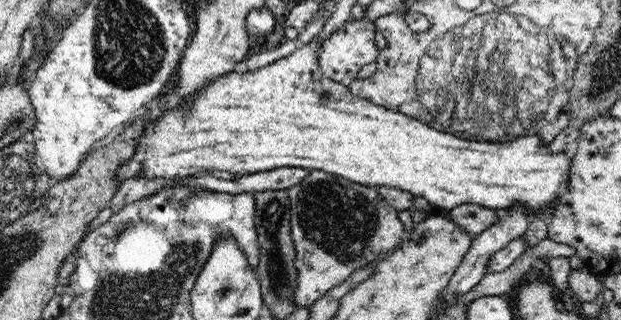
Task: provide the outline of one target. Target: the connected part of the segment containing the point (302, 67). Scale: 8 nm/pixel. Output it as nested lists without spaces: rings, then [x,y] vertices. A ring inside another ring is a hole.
[[[321,30],[309,44],[262,69],[250,72],[242,68],[221,76],[191,95],[189,100],[181,100],[176,108],[164,115],[157,115],[156,109],[152,121],[145,125],[137,151],[129,161],[119,165],[120,184],[139,175],[148,179],[183,179],[215,169],[238,177],[278,167],[302,167],[325,171],[366,186],[398,188],[443,209],[461,203],[475,203],[496,211],[522,205],[531,214],[545,207],[554,208],[565,195],[572,158],[566,152],[551,152],[539,135],[505,143],[461,139],[428,127],[421,120],[357,98],[348,86],[337,85],[325,77],[318,63],[318,52],[328,33],[328,30]]]

